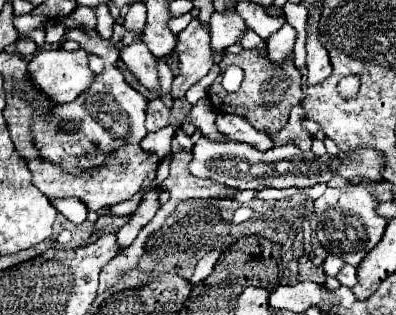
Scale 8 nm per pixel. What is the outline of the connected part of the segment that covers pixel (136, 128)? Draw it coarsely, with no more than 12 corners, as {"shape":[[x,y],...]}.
{"shape":[[66,31],[104,70],[88,92],[36,114],[38,156],[100,168],[148,134],[148,98],[114,68],[110,40]]}

